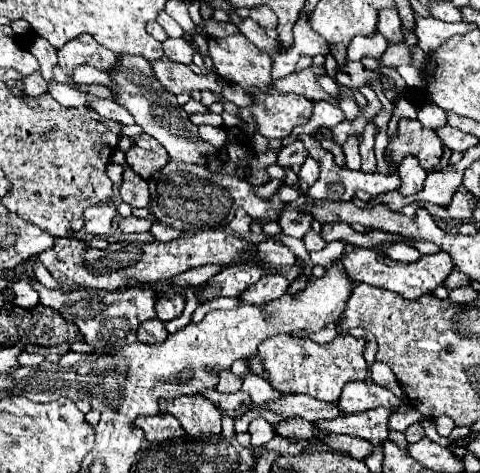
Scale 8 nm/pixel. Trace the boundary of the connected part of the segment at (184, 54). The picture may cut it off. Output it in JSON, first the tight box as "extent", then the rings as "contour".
{"extent":[163,38,193,64],"contour":[[[167,38],[163,42],[163,50],[165,56],[173,62],[181,62],[181,64],[191,64],[193,60],[193,50],[187,38]]]}

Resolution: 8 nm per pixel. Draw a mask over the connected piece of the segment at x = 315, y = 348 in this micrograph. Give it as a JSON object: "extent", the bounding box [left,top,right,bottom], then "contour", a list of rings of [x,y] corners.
{"extent":[249,334,367,402],"contour":[[[289,334],[273,336],[259,346],[259,356],[249,360],[249,366],[255,374],[263,376],[263,370],[269,374],[269,382],[283,394],[309,394],[317,400],[337,402],[341,390],[351,380],[365,380],[367,362],[363,358],[365,342],[353,336],[335,336],[329,344],[315,344],[311,340],[293,338]]]}

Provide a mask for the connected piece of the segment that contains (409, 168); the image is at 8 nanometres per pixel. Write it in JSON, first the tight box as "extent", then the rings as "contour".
{"extent":[397,158,427,196],"contour":[[[405,158],[399,168],[397,168],[397,174],[401,178],[401,186],[399,186],[399,194],[401,196],[411,196],[415,192],[419,192],[423,188],[423,180],[427,176],[427,172],[419,166],[419,162],[415,158]]]}

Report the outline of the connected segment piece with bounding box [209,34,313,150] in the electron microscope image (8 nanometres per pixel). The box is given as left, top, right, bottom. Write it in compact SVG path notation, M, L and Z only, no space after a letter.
M233 34L227 38L209 38L209 56L221 78L239 84L245 92L255 96L255 104L243 108L239 118L247 122L249 136L253 136L253 130L259 130L263 136L267 136L271 150L279 150L281 140L287 138L295 126L307 124L307 120L311 118L313 102L305 96L275 90L271 80L271 58L265 52L257 50L243 34Z

